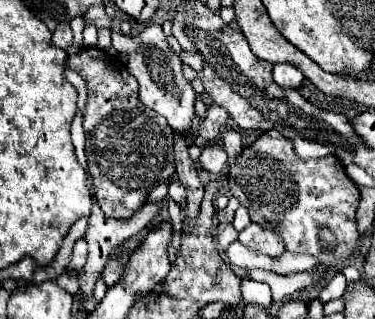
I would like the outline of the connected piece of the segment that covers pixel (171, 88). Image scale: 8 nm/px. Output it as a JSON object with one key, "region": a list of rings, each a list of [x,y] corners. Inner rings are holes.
{"region":[[[146,25],[142,33],[138,35],[122,35],[118,31],[112,31],[112,47],[120,53],[128,55],[128,71],[138,79],[140,83],[140,101],[156,111],[158,115],[166,117],[168,125],[180,133],[188,135],[190,123],[194,119],[194,105],[196,105],[196,93],[192,85],[182,75],[182,61],[180,57],[170,49],[166,35],[160,25]]]}

